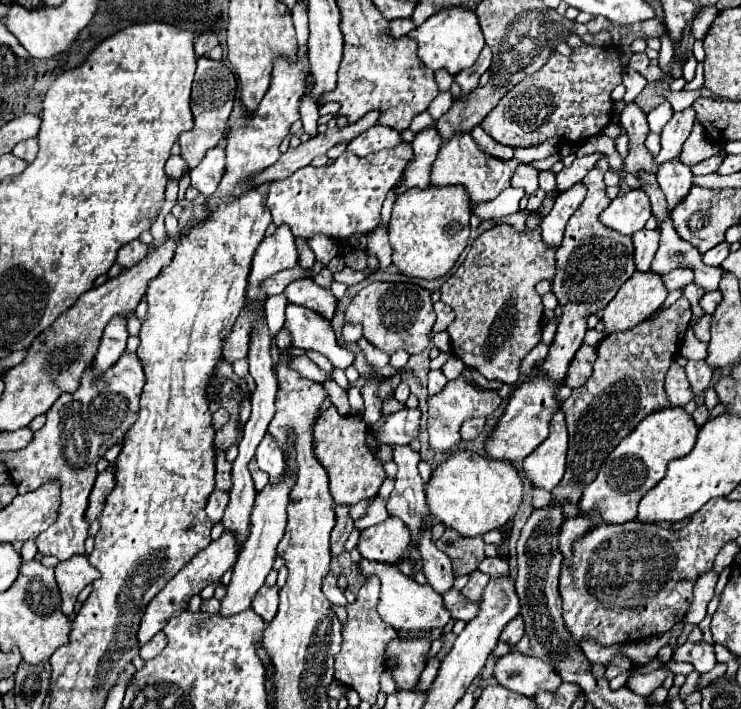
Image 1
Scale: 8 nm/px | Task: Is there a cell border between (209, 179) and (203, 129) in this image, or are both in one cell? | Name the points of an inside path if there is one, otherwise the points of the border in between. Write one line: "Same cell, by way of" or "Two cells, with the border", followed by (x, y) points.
Two cells, with the border (189, 169), (196, 168), (212, 148), (217, 148), (222, 144)

